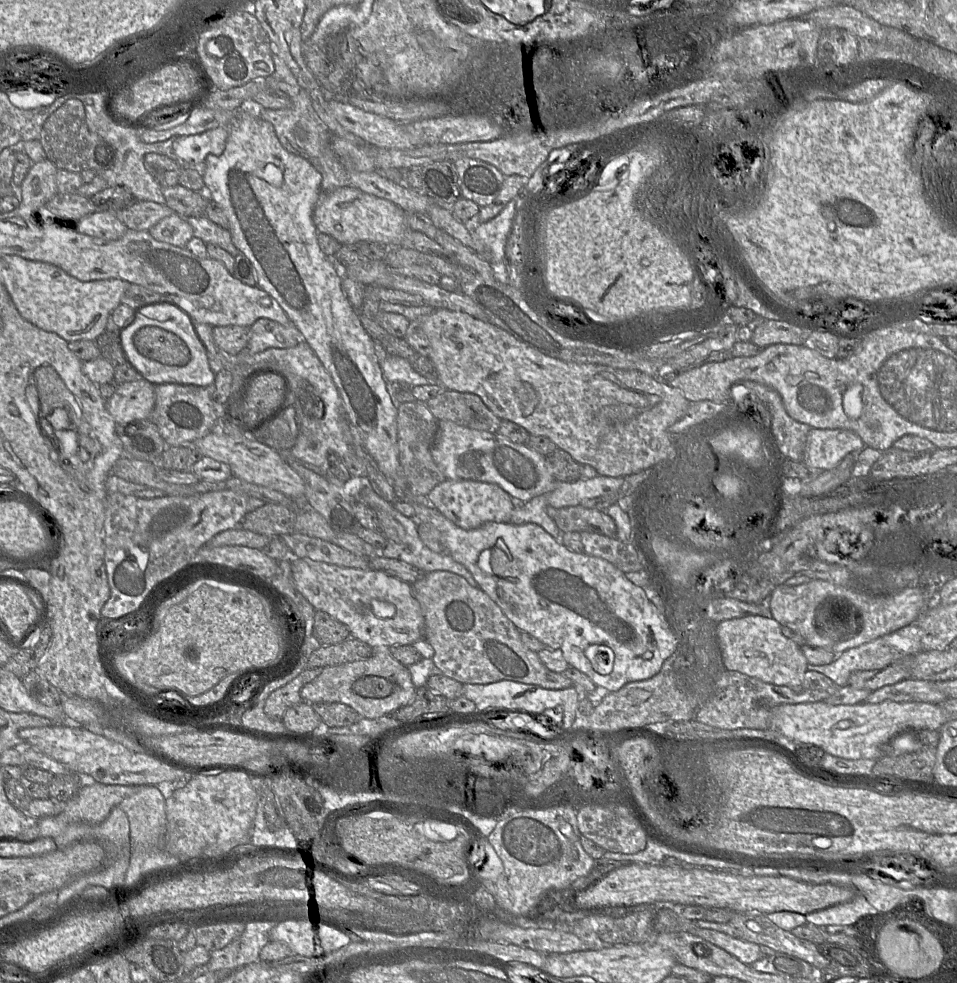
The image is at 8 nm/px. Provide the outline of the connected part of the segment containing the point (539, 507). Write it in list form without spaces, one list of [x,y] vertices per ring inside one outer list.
[[[548,493],[536,496],[525,503],[516,503],[516,507],[512,511],[510,523],[514,525],[537,524],[556,539],[561,532],[554,520],[548,516],[547,507]]]

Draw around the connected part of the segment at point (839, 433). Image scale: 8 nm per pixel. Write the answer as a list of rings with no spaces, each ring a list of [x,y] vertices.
[[[812,428],[807,436],[802,462],[812,471],[825,471],[834,468],[848,454],[858,452],[864,447],[862,439],[851,430]]]

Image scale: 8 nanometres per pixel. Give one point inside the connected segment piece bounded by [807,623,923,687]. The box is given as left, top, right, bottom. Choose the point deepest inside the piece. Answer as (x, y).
(904, 643)

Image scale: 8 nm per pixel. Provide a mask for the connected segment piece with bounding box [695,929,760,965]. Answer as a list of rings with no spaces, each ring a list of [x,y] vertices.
[[[698,929],[695,935],[725,950],[746,965],[751,965],[759,959],[760,946],[755,943],[739,940],[711,929]]]

